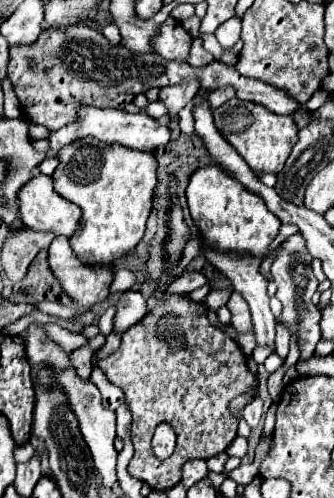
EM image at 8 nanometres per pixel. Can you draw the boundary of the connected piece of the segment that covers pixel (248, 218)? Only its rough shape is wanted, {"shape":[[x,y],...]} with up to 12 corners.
{"shape":[[214,163],[186,199],[206,245],[264,257],[280,221]]}

